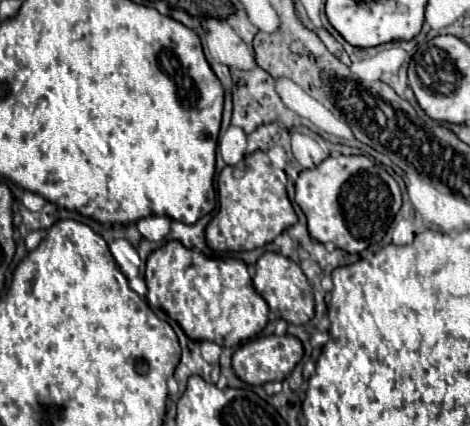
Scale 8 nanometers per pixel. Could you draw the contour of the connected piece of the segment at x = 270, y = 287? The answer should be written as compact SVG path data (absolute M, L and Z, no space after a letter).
M266 251L258 263L256 263L256 275L254 275L254 287L258 295L270 305L270 309L286 319L288 323L302 325L314 317L314 297L312 297L312 285L308 283L302 269L290 259L280 253Z

